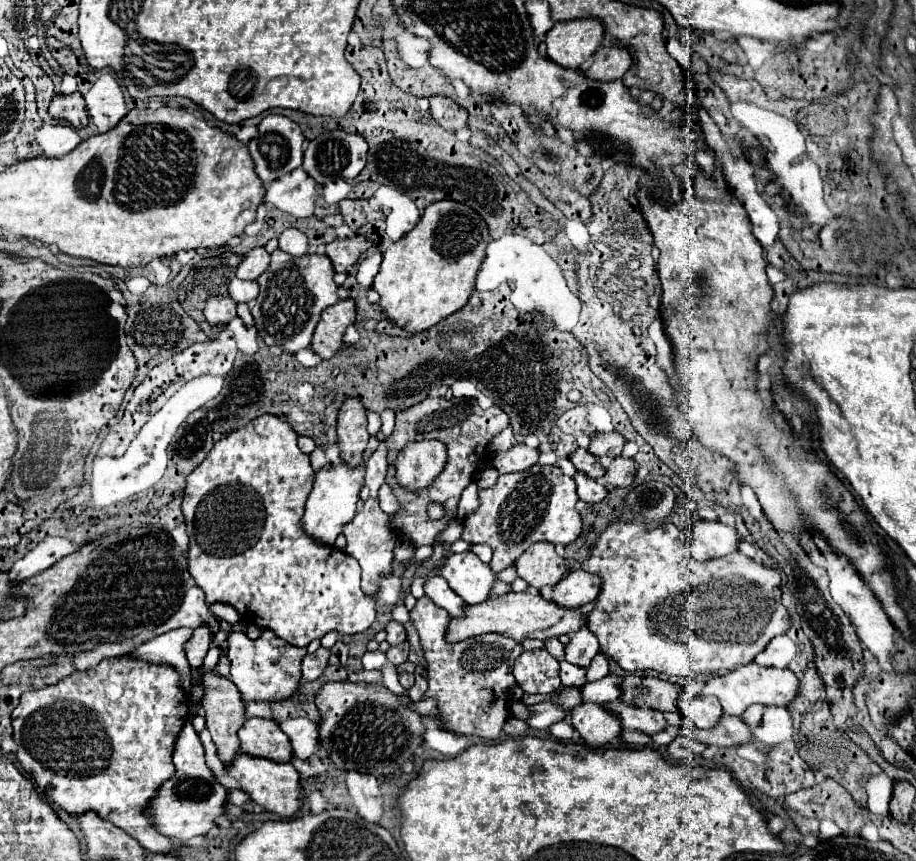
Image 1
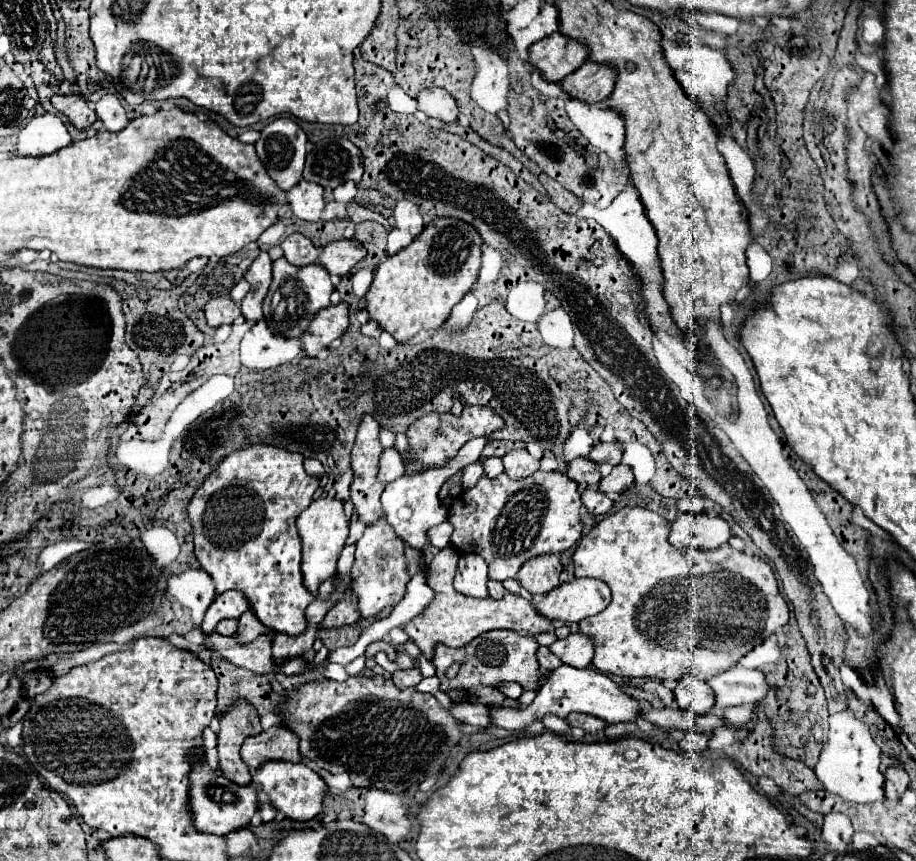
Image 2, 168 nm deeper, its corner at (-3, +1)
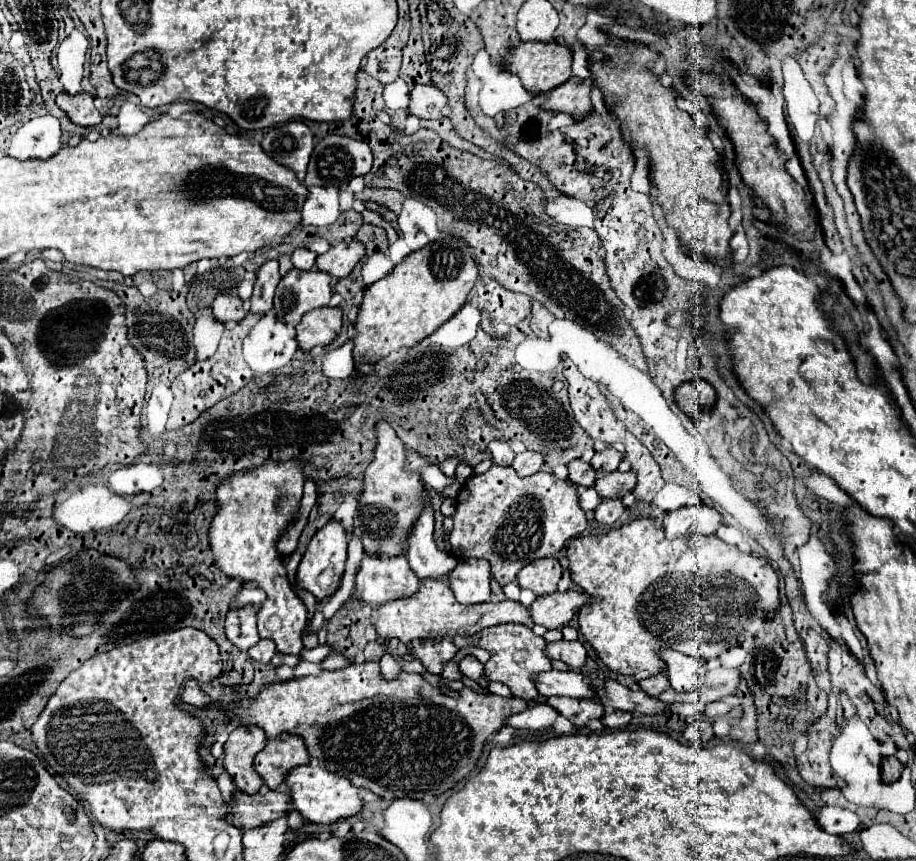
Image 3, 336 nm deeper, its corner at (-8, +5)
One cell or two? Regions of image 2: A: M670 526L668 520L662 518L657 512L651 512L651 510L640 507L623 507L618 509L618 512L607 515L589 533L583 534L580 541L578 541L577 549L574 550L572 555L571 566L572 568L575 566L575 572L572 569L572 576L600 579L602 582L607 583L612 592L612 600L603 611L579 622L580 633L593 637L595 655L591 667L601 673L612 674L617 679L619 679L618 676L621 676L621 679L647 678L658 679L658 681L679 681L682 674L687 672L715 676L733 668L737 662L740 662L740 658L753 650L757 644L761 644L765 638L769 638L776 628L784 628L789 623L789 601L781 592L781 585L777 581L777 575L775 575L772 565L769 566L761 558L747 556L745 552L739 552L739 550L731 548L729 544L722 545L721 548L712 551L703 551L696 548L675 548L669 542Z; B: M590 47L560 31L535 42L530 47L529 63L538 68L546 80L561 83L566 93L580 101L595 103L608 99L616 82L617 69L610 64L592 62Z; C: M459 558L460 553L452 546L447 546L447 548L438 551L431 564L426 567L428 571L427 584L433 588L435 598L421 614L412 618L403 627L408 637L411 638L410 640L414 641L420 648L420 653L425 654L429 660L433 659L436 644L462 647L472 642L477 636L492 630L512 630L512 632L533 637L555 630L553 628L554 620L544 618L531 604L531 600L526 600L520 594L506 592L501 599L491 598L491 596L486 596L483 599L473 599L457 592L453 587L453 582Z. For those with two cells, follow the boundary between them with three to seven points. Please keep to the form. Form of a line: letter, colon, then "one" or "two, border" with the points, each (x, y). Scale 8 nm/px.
A: one
B: two, border (588, 59), (573, 71), (559, 82)
C: one

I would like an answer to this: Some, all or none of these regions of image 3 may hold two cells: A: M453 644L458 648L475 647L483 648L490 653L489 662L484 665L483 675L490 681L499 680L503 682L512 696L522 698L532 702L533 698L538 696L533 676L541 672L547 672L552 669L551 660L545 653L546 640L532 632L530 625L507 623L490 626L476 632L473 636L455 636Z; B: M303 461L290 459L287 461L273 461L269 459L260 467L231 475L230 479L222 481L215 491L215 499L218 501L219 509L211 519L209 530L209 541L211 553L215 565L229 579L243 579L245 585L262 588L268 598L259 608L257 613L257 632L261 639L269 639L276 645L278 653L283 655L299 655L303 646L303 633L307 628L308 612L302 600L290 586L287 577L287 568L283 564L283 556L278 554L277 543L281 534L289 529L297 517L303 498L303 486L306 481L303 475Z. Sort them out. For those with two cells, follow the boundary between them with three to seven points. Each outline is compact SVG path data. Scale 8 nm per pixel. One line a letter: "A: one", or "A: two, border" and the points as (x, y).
A: one
B: one

